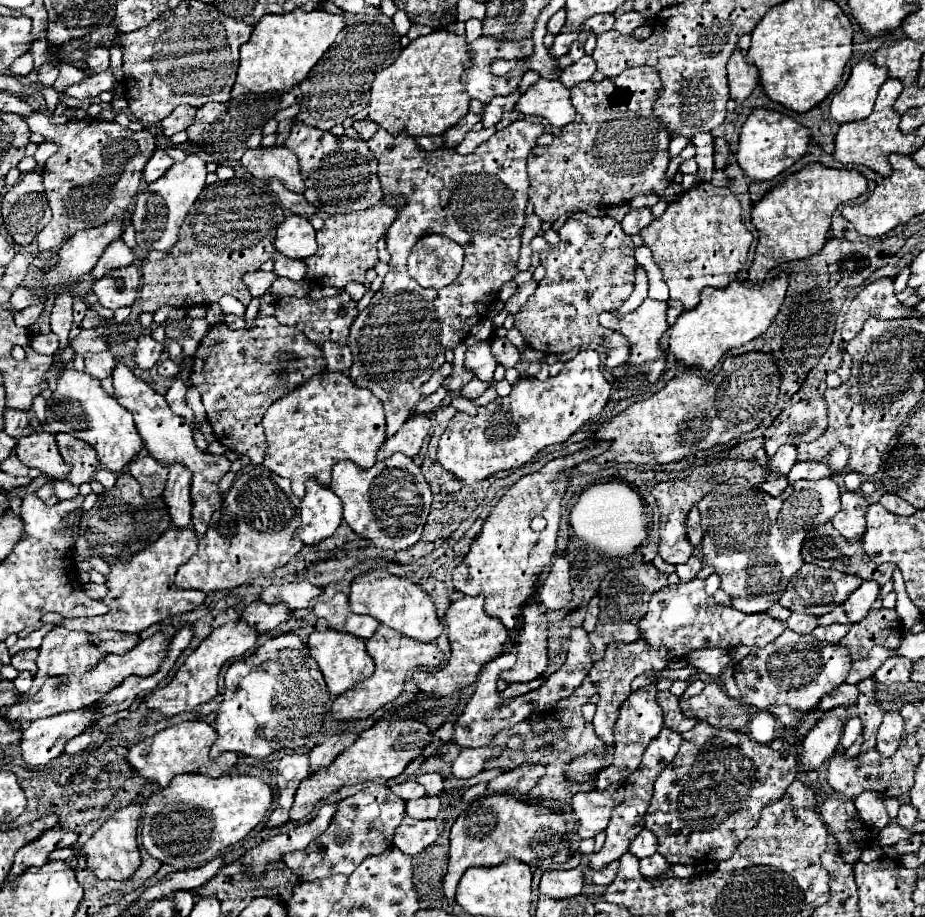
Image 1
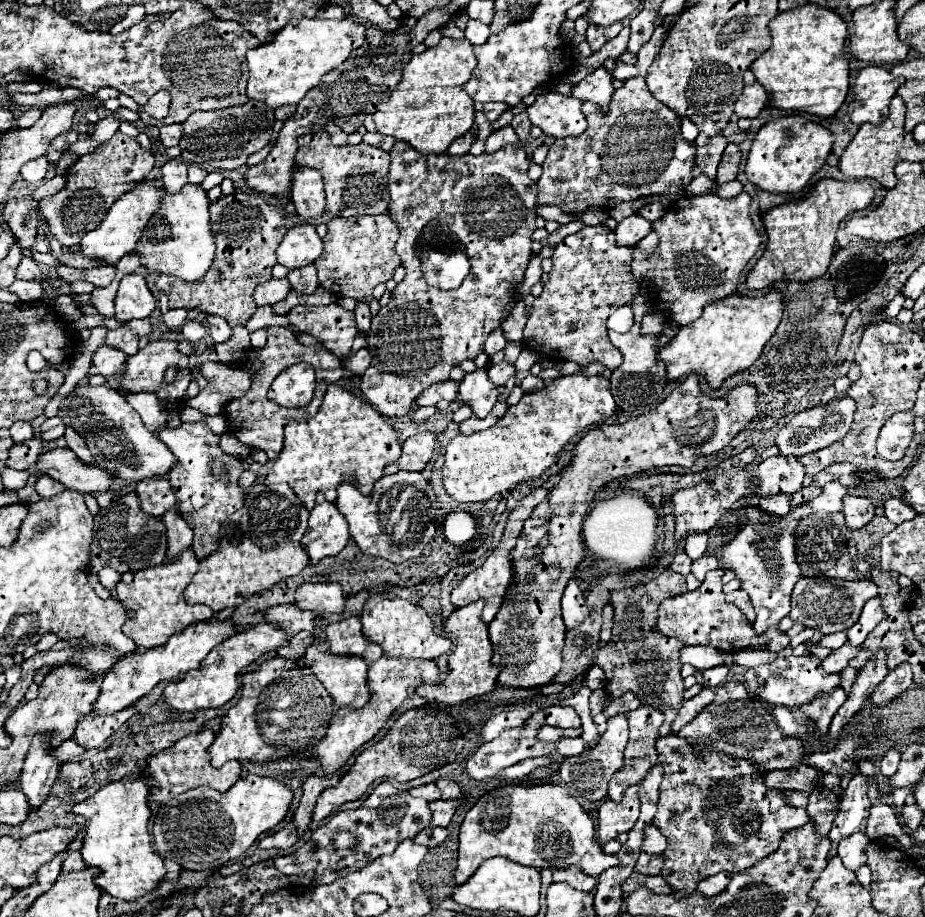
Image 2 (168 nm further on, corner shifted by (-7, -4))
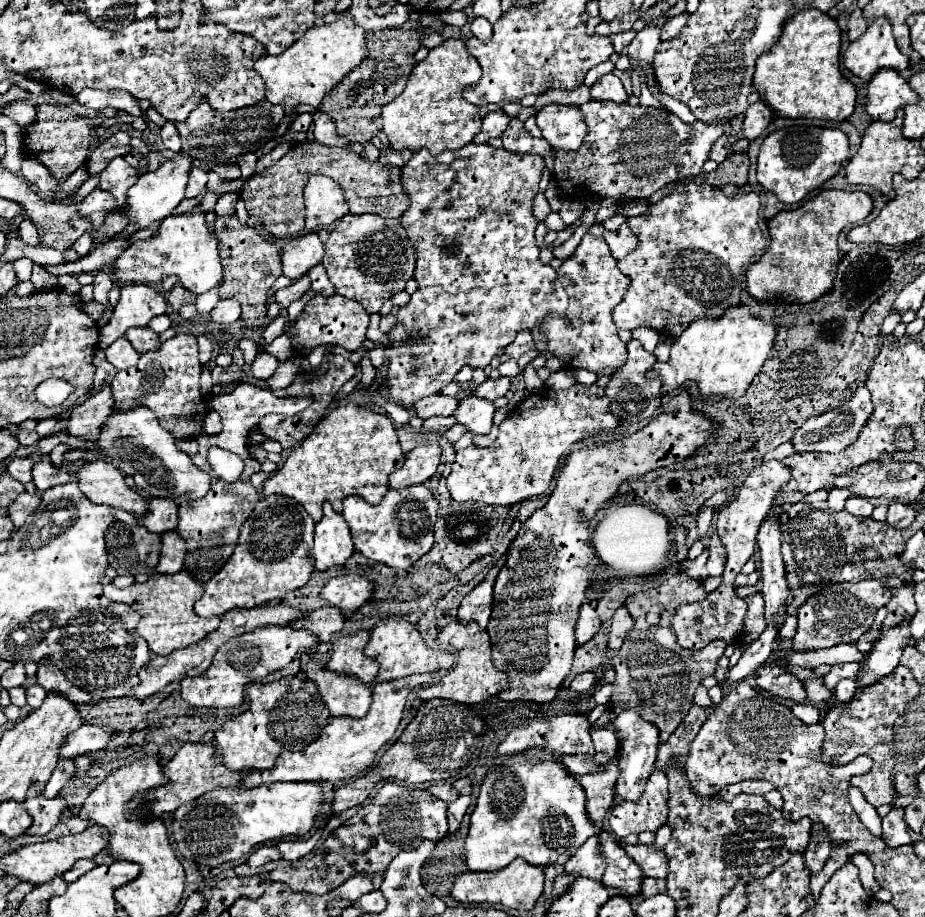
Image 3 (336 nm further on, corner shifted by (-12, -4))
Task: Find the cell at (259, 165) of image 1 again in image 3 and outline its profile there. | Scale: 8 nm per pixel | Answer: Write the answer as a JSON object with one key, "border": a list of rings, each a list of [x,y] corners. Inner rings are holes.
{"border":[[[310,176],[304,190],[304,202],[308,232],[328,228],[350,212],[342,196],[342,188],[328,176]]]}

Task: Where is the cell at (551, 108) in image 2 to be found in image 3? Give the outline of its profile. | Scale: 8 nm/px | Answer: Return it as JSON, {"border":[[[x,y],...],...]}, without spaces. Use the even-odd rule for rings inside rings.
{"border":[[[548,104],[536,114],[536,124],[554,150],[578,150],[586,136],[586,122],[578,106]]]}

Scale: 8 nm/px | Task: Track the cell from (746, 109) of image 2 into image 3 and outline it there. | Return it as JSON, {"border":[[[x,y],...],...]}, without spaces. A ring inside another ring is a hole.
{"border":[[[756,102],[746,110],[746,120],[742,124],[742,132],[746,140],[756,140],[772,120],[772,110],[764,102]]]}

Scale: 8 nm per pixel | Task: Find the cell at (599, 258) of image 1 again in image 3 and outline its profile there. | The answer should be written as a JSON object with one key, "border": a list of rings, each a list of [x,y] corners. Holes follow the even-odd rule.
{"border":[[[586,234],[576,248],[574,256],[564,260],[558,270],[558,280],[570,296],[570,308],[566,316],[552,316],[540,326],[542,334],[548,336],[550,352],[566,368],[586,368],[600,372],[604,368],[620,368],[626,362],[626,344],[618,338],[618,328],[612,320],[614,306],[624,298],[630,278],[624,276],[616,260],[612,258],[606,242],[600,236]]]}

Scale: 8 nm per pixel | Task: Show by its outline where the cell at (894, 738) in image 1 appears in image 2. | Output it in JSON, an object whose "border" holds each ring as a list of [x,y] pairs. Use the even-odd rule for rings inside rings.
{"border":[[[889,748],[887,754],[883,756],[881,764],[879,764],[879,770],[883,776],[891,776],[897,772],[897,766],[899,766],[899,760],[901,760],[901,750],[899,748]]]}

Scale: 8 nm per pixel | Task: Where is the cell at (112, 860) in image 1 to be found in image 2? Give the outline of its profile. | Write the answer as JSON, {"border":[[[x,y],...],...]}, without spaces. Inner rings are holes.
{"border":[[[133,770],[131,774],[109,782],[91,798],[73,806],[73,812],[85,818],[85,840],[81,856],[87,866],[101,870],[101,874],[95,876],[95,884],[121,900],[135,900],[151,892],[165,874],[163,860],[153,852],[151,836],[147,832],[147,822],[151,816],[147,796],[151,785],[151,780],[141,774],[141,770]]]}

